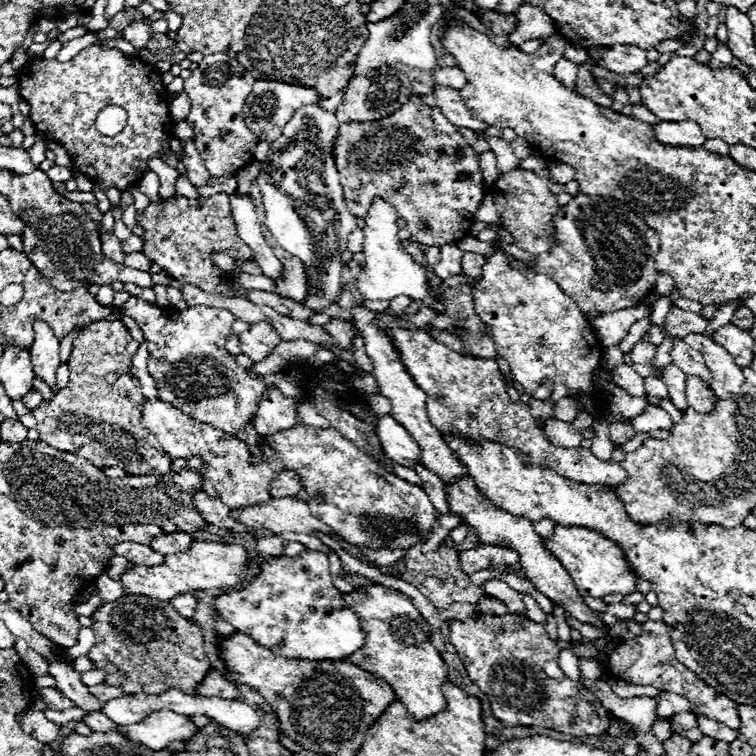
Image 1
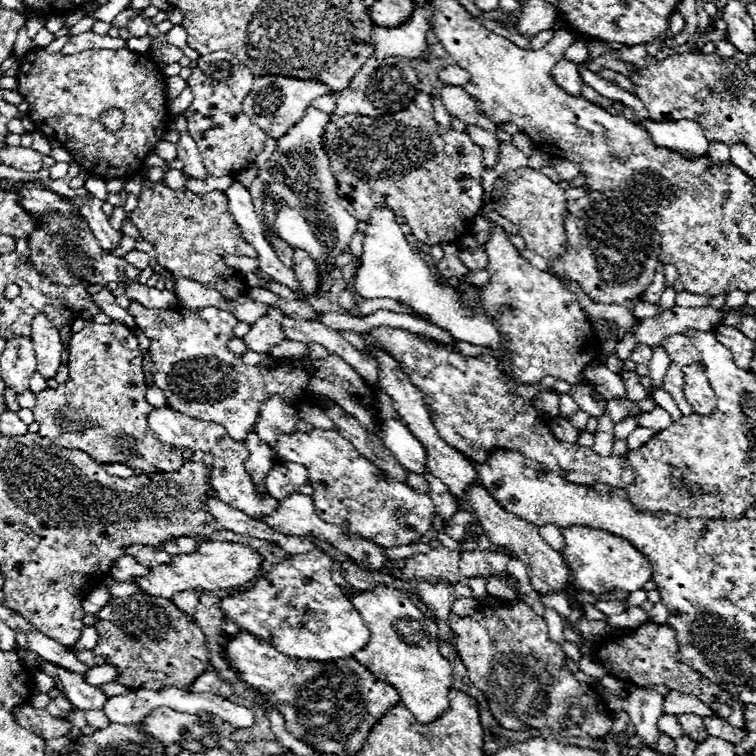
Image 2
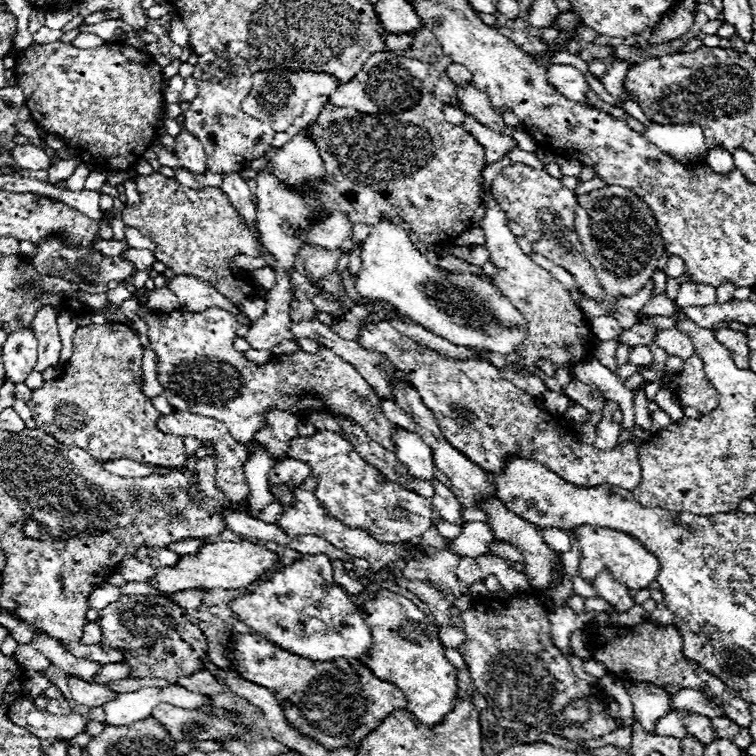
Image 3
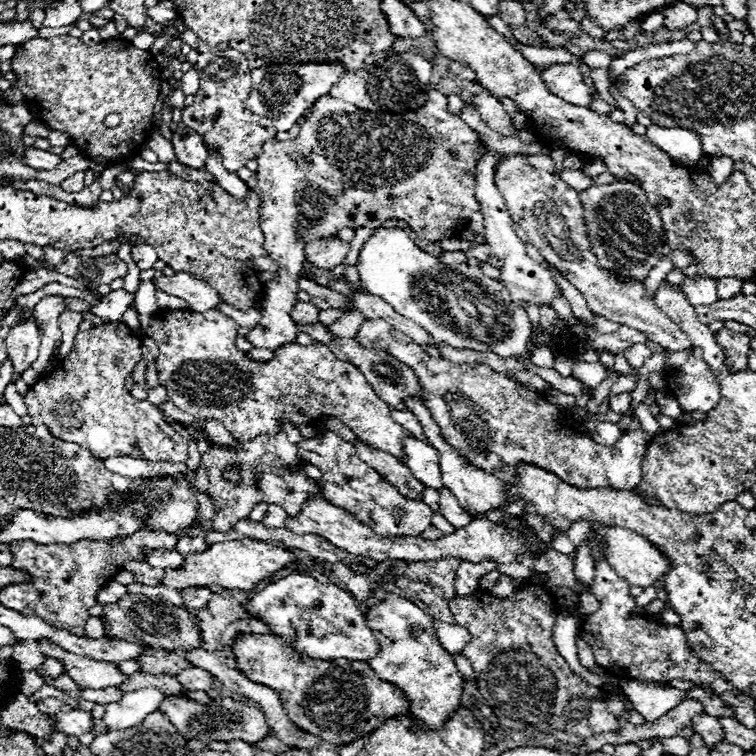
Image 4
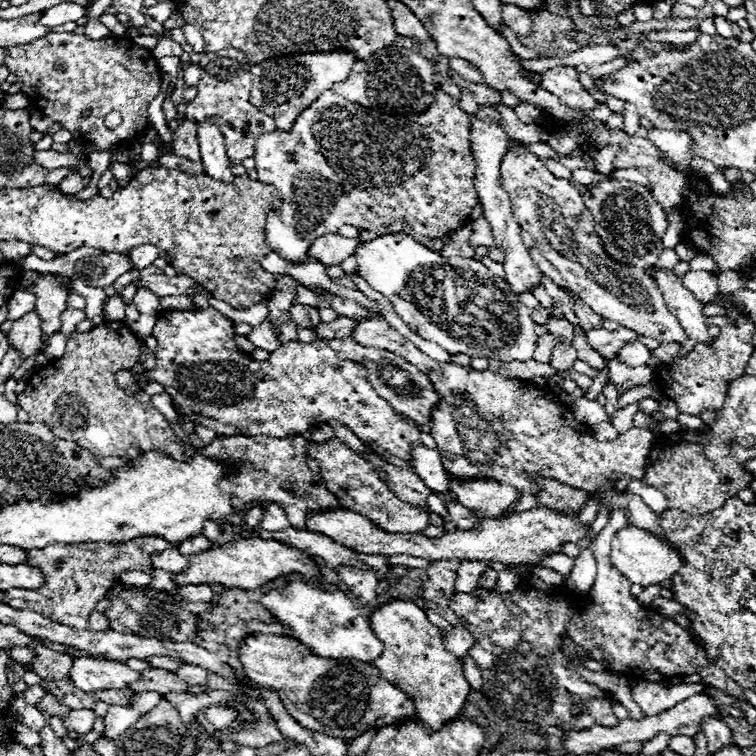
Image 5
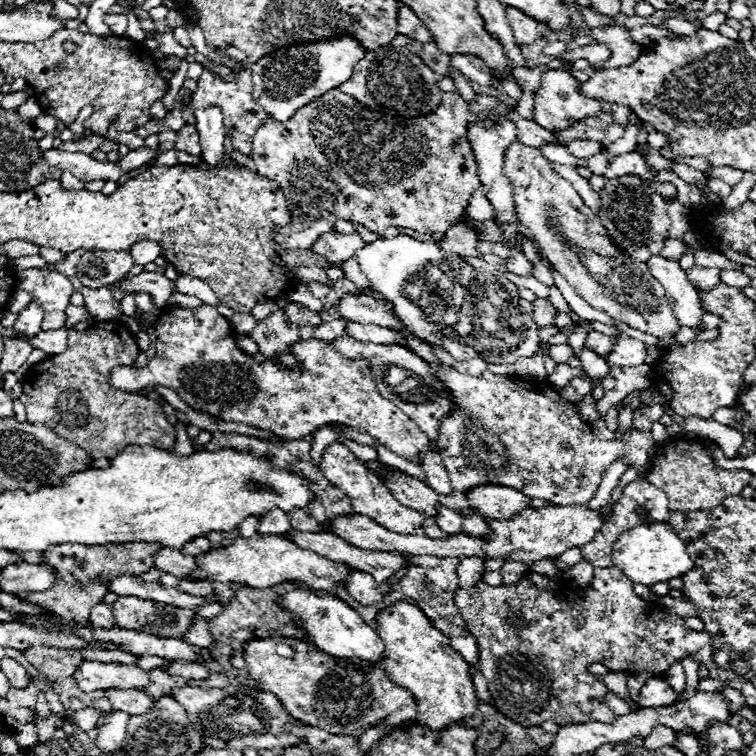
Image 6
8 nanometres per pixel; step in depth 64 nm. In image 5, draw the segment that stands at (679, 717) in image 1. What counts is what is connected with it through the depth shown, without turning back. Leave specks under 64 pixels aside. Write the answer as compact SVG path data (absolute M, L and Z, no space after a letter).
M702 718L702 732L708 738L710 754L718 752L720 746L726 746L732 742L732 732L720 718Z

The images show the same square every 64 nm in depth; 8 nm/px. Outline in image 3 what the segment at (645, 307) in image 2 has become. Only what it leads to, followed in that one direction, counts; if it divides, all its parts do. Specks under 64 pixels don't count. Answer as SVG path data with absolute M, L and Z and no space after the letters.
M660 294L660 296L656 296L656 298L652 298L646 306L642 306L642 312L644 314L648 314L648 316L672 316L674 312L676 312L676 304L674 304L674 300L668 300L664 294Z

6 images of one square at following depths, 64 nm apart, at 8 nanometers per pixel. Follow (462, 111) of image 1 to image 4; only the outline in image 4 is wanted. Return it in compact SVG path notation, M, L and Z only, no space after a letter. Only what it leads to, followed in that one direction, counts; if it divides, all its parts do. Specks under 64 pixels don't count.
M478 92L470 98L470 104L480 112L482 120L496 132L504 134L504 136L510 136L510 134L516 134L518 130L512 126L512 120L508 118L508 114L504 112L502 104L490 96L488 92Z

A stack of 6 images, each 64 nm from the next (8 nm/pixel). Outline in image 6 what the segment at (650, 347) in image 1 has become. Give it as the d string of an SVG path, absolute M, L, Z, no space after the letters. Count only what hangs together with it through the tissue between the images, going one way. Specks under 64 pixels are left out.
M620 336L612 354L606 358L610 366L640 366L646 360L646 346L630 336Z

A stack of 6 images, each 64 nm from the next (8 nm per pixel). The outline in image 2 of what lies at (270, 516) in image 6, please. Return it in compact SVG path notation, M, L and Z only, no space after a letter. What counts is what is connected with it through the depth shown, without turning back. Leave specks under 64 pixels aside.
M170 406L164 408L152 408L150 416L148 416L148 426L150 430L160 438L162 444L168 444L170 448L180 448L180 450L202 450L202 452L210 452L214 456L214 468L210 472L210 484L216 492L216 496L226 502L228 506L234 506L236 510L242 510L248 516L266 516L270 512L276 510L276 500L270 496L258 496L256 494L256 484L252 482L250 474L246 472L246 458L248 458L248 450L242 442L234 442L226 430L218 424L212 422L202 422L196 418L190 418L186 414L176 412Z

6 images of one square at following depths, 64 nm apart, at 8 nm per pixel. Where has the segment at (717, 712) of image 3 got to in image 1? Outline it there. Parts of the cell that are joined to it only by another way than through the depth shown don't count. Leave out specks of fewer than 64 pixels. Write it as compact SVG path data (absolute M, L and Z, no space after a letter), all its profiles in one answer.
M660 692L658 696L654 696L656 700L656 716L658 718L670 718L678 712L688 712L692 706L686 698L680 698L672 692Z

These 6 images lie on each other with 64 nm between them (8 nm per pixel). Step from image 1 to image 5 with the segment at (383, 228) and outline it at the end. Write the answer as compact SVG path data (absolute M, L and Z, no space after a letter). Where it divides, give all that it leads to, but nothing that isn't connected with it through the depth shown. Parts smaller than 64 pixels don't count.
M404 232L382 234L370 242L360 244L356 250L356 260L358 274L376 292L384 294L392 302L394 312L424 340L436 342L450 354L470 354L474 358L498 358L502 362L512 362L530 360L534 356L538 334L534 330L530 310L510 292L506 280L490 274L482 262L456 258L452 264L448 258L428 250Z

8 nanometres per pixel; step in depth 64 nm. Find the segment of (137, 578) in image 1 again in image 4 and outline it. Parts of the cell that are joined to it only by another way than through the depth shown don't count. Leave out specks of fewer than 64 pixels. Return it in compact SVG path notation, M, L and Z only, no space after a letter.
M234 540L234 542L220 542L210 544L202 554L188 554L184 556L182 570L164 570L162 586L184 590L194 586L222 586L228 590L252 590L254 584L268 578L280 568L286 568L296 558L284 548L278 548L274 544L266 544L260 540Z

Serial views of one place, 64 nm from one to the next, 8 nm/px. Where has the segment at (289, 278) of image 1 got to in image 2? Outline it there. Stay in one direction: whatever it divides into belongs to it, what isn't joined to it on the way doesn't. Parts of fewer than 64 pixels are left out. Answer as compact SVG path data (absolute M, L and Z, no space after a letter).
M296 250L294 258L292 258L292 268L294 268L294 274L300 284L300 288L296 292L302 298L314 294L314 290L318 288L318 266L314 264L314 260L306 252Z

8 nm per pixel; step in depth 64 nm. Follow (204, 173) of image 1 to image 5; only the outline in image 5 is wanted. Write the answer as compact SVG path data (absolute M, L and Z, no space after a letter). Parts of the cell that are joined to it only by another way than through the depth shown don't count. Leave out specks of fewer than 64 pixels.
M182 120L180 126L174 130L172 136L172 152L180 158L188 158L192 162L200 162L200 142L198 142L198 130L196 124Z

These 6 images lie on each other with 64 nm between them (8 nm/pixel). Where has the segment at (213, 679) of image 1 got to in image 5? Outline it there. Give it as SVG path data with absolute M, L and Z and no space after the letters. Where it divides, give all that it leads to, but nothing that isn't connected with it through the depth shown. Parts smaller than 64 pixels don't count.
M182 664L180 670L176 672L180 680L184 680L188 686L194 684L206 684L208 682L208 670L200 668L200 666L192 666L192 664Z

